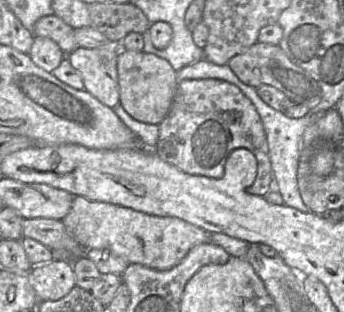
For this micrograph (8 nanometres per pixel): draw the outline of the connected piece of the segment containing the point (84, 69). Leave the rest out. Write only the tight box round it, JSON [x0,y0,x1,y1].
[66,41,120,108]

